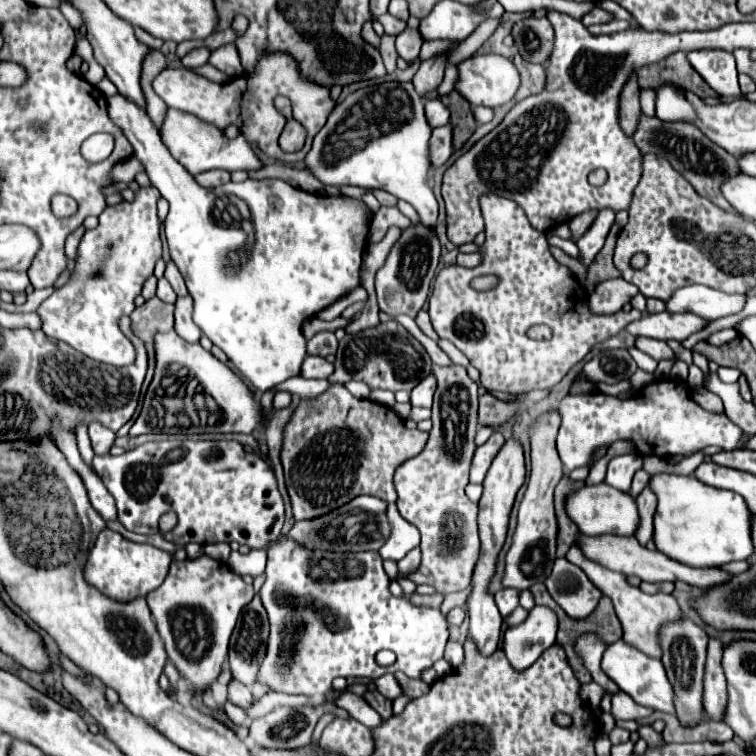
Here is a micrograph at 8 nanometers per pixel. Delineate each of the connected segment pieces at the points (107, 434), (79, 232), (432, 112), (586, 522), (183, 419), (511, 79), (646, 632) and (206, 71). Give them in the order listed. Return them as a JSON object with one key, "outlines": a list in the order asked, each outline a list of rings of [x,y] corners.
{"outlines":[[[[92,421],[88,425],[88,433],[90,433],[90,441],[92,441],[92,447],[94,447],[96,455],[108,453],[112,443],[114,443],[114,439],[116,439],[114,431],[110,431],[108,427],[104,427],[102,423],[96,423],[96,421]]],[[[78,227],[76,231],[72,231],[70,235],[68,235],[68,239],[66,239],[66,255],[68,257],[76,257],[76,247],[78,247],[78,243],[80,243],[80,239],[82,239],[82,235],[84,235],[84,227]]],[[[428,99],[426,101],[426,119],[428,119],[430,127],[440,127],[440,125],[450,123],[448,107],[444,107],[444,103],[440,99]]],[[[606,483],[582,487],[580,491],[574,491],[568,495],[566,511],[572,517],[572,521],[578,525],[584,535],[620,535],[620,537],[634,537],[640,527],[640,513],[636,507],[634,497],[622,491],[614,491],[614,487],[608,487]]],[[[176,331],[156,335],[156,373],[150,383],[144,411],[130,435],[142,433],[254,433],[262,429],[264,411],[246,383],[210,351],[184,341]]],[[[476,55],[476,57],[470,57],[462,63],[458,63],[460,81],[458,81],[456,89],[472,105],[484,105],[484,107],[496,109],[496,107],[512,101],[520,87],[520,73],[518,73],[516,65],[512,61],[508,61],[506,57],[502,57],[502,59],[494,59],[494,57],[502,57],[502,55]]],[[[574,541],[566,553],[566,559],[574,565],[578,565],[586,575],[588,579],[592,579],[592,583],[602,591],[602,595],[610,597],[612,603],[614,603],[614,609],[616,609],[616,615],[622,623],[622,629],[624,629],[624,635],[622,639],[640,649],[642,653],[646,655],[652,655],[656,659],[660,659],[660,647],[658,647],[658,641],[656,641],[656,631],[660,629],[660,625],[664,621],[672,621],[672,619],[678,619],[682,615],[676,599],[672,595],[646,595],[640,587],[634,587],[626,581],[626,575],[618,573],[618,571],[612,571],[612,569],[606,569],[604,565],[588,559],[582,551],[582,547]]],[[[202,65],[202,67],[198,67],[196,69],[196,73],[200,73],[200,75],[204,75],[206,79],[218,79],[218,83],[226,83],[226,81],[230,81],[228,79],[228,75],[224,75],[222,71],[218,71],[218,69],[214,69],[212,65]]]]}

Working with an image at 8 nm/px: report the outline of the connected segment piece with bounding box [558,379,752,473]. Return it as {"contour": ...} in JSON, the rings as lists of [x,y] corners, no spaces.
{"contour":[[[662,379],[646,385],[630,399],[616,399],[600,391],[590,395],[566,395],[560,403],[560,431],[558,431],[558,453],[564,463],[566,473],[578,467],[592,467],[594,453],[600,447],[610,447],[614,441],[630,441],[640,451],[640,455],[656,457],[690,457],[696,451],[716,445],[724,451],[746,447],[752,435],[746,435],[736,423],[724,413],[714,413],[690,399],[690,389],[686,383],[674,379]]]}

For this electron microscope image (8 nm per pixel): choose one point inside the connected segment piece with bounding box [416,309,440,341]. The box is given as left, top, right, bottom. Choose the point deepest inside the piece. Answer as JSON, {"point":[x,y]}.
{"point":[422,319]}

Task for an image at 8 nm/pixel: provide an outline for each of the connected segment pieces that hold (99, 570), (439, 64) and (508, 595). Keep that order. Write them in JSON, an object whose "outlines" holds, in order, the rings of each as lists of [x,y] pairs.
{"outlines":[[[[104,529],[98,535],[98,539],[88,555],[84,577],[90,585],[100,589],[104,595],[114,597],[118,601],[130,601],[138,595],[148,595],[156,587],[160,587],[168,575],[170,561],[172,561],[172,555],[154,545],[132,543],[132,541],[124,539],[120,533],[116,533],[112,529]]],[[[446,55],[432,57],[432,59],[420,63],[420,69],[416,71],[412,83],[422,97],[426,97],[426,93],[438,89],[438,85],[442,83],[442,77],[444,77],[444,67],[446,67]]],[[[502,589],[502,599],[496,599],[502,617],[508,617],[520,605],[520,589]]]]}

